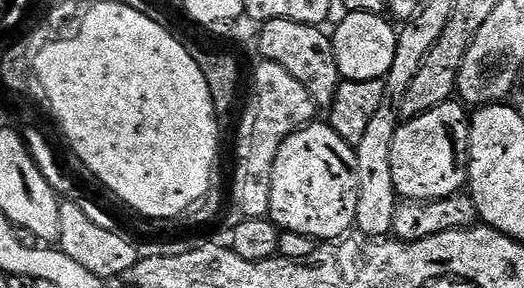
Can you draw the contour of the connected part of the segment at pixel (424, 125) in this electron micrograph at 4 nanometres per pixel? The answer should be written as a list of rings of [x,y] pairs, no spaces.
[[[449,102],[442,106],[434,106],[434,110],[426,110],[426,114],[422,114],[413,120],[406,120],[401,123],[394,134],[394,142],[390,142],[390,171],[394,173],[394,186],[396,187],[397,197],[403,198],[408,202],[417,202],[416,200],[424,200],[420,202],[431,202],[433,200],[451,200],[457,194],[456,191],[463,189],[468,182],[468,139],[470,138],[470,116],[466,111],[465,105],[460,102]]]

